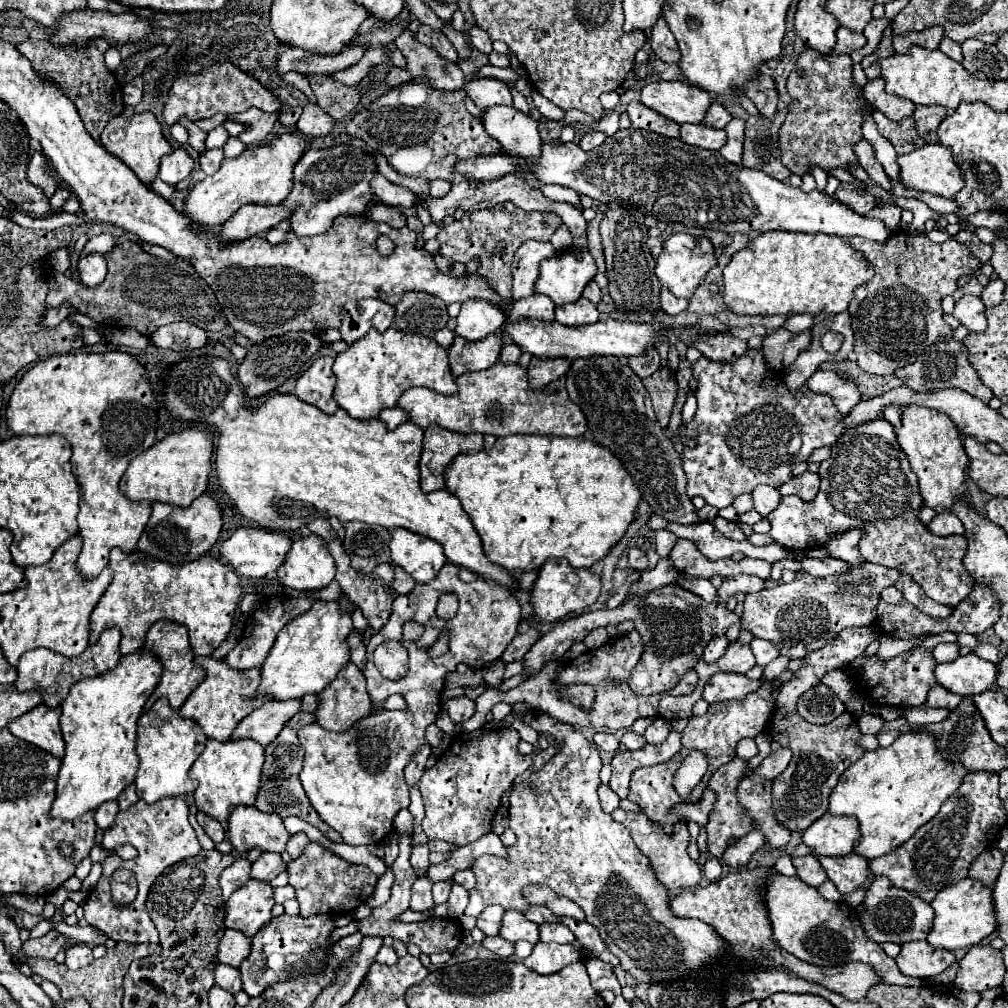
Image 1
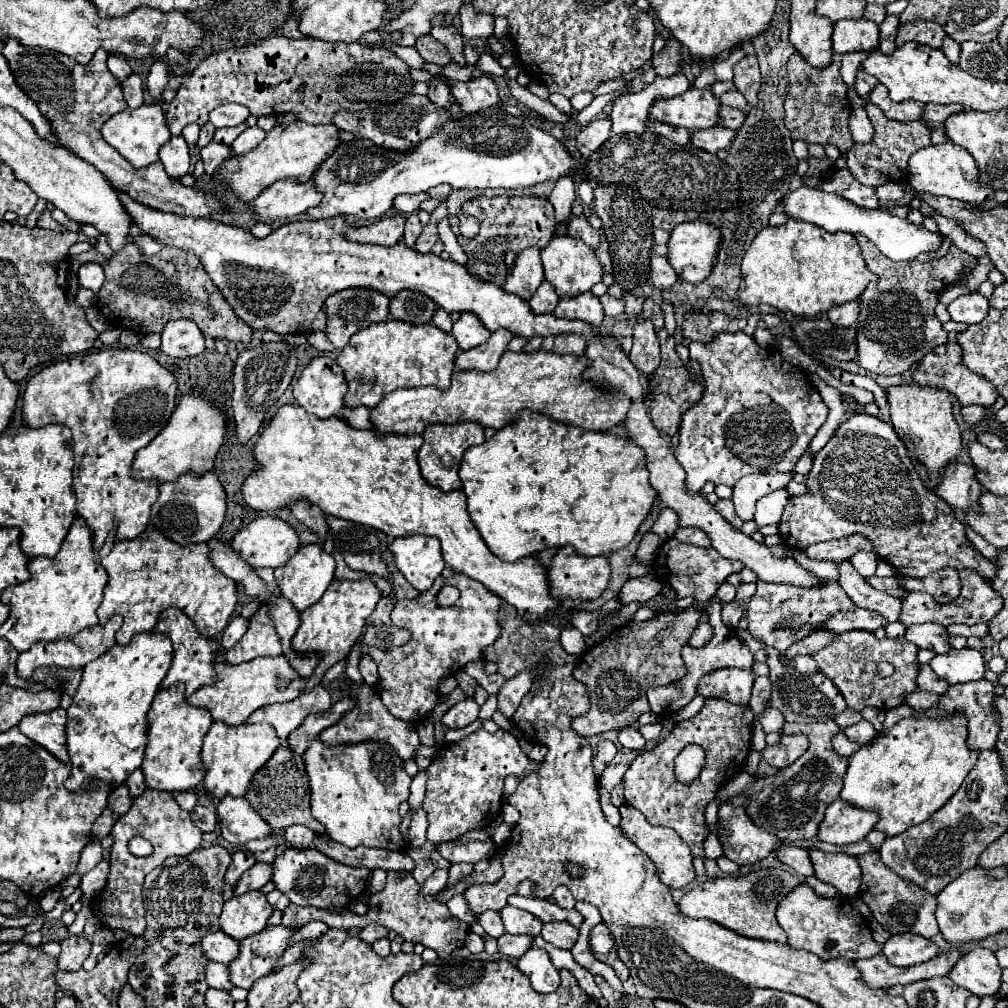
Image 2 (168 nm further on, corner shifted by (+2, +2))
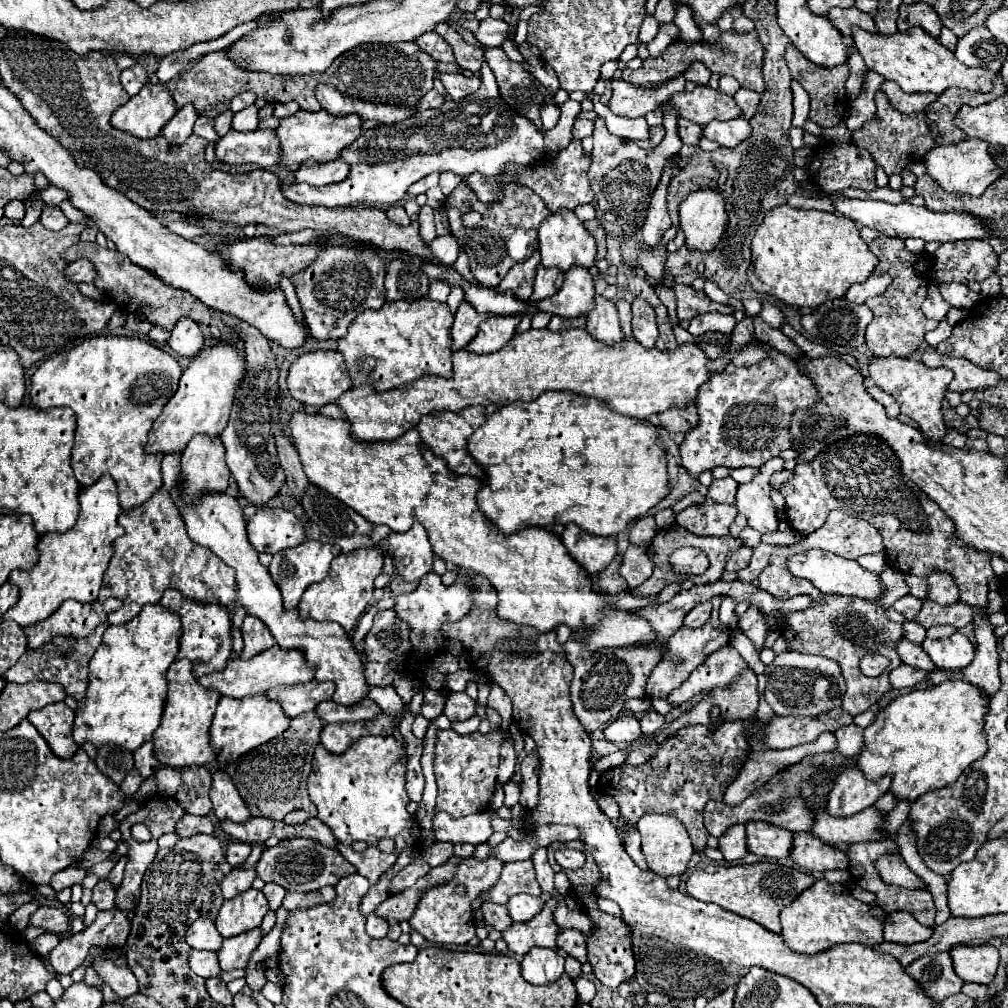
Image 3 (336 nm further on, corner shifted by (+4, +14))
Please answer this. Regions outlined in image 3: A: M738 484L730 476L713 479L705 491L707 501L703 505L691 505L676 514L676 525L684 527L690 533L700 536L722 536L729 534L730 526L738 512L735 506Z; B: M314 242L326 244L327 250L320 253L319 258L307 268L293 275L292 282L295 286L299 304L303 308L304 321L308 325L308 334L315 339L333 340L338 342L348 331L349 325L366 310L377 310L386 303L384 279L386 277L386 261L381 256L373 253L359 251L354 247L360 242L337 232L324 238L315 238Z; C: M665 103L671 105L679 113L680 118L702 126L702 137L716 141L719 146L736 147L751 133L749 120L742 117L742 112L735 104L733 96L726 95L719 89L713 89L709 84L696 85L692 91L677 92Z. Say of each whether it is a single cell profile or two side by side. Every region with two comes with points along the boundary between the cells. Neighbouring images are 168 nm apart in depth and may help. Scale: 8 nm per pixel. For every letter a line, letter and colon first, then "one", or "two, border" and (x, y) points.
A: two, border (707, 498), (721, 503), (734, 506)
B: one
C: two, border (741, 116), (726, 120), (714, 119), (702, 126)

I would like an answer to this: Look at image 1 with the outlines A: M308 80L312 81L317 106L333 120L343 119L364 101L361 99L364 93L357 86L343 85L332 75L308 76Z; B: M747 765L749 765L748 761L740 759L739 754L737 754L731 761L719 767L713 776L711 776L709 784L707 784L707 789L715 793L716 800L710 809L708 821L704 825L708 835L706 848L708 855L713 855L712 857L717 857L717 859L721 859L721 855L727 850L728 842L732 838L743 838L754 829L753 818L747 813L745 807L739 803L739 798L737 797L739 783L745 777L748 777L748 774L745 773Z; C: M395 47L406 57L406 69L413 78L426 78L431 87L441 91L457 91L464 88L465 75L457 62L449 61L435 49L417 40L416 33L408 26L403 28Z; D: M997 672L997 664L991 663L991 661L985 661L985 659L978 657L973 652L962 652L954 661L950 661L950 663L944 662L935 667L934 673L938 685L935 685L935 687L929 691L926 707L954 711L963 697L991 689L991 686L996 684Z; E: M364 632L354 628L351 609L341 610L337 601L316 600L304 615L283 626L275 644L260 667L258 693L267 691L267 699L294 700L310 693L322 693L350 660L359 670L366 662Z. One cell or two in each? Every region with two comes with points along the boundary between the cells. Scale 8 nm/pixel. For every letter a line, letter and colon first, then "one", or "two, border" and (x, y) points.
A: one
B: one
C: one
D: two, border (938, 685), (941, 684), (951, 692), (963, 696)
E: two, border (354, 628), (346, 636), (345, 640), (350, 659)

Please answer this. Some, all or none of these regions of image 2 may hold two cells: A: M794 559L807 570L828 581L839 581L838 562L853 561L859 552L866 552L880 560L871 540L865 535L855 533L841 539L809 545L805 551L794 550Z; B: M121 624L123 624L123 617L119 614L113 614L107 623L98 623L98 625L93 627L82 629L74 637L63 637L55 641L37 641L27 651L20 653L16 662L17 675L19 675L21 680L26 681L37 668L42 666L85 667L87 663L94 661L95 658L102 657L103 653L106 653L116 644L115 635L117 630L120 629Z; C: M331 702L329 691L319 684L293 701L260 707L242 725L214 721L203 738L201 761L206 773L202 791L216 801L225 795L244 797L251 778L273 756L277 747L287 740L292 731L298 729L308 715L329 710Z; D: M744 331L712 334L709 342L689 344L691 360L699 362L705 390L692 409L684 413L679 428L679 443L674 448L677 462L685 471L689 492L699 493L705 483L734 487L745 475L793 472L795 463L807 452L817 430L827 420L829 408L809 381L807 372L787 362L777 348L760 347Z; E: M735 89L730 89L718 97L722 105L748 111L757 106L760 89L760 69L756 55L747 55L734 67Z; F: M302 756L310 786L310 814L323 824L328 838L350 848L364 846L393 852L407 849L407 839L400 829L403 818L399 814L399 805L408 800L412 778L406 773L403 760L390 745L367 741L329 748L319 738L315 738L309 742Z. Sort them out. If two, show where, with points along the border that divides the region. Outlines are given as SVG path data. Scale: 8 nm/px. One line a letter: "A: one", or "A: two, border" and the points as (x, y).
A: two, border (804, 551), (809, 558), (814, 560), (834, 560), (837, 562)
B: one
C: two, border (246, 722), (267, 721), (283, 741)
D: one
E: two, border (735, 88), (742, 94), (750, 107)
F: one

